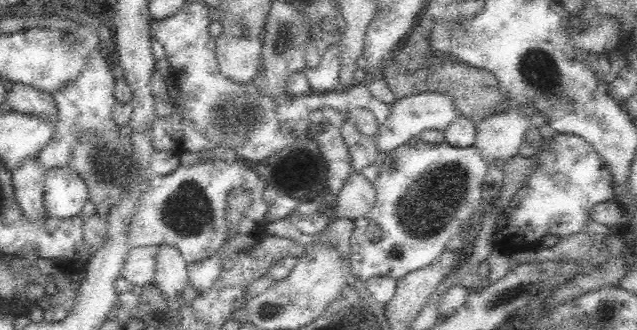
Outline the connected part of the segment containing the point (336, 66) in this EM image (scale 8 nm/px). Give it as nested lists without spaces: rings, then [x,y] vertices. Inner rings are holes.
[[[336,43],[323,54],[317,68],[305,68],[303,72],[312,92],[325,93],[334,91],[339,82],[339,70],[341,70],[341,53]]]

